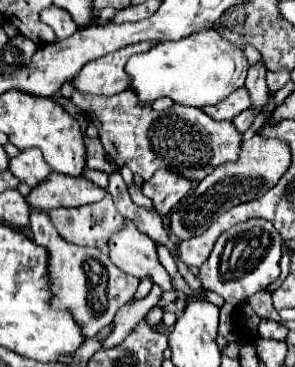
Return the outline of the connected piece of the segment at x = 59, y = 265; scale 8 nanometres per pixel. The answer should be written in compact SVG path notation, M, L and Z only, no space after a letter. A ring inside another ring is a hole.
M33 213L29 227L33 233L33 241L45 247L49 255L47 275L49 291L53 293L51 305L55 309L69 309L71 317L79 321L79 327L83 327L83 335L87 335L87 339L95 337L103 327L107 327L113 321L115 311L131 301L139 285L139 279L119 271L103 251L95 247L79 247L67 243L57 233L57 229L45 213Z

